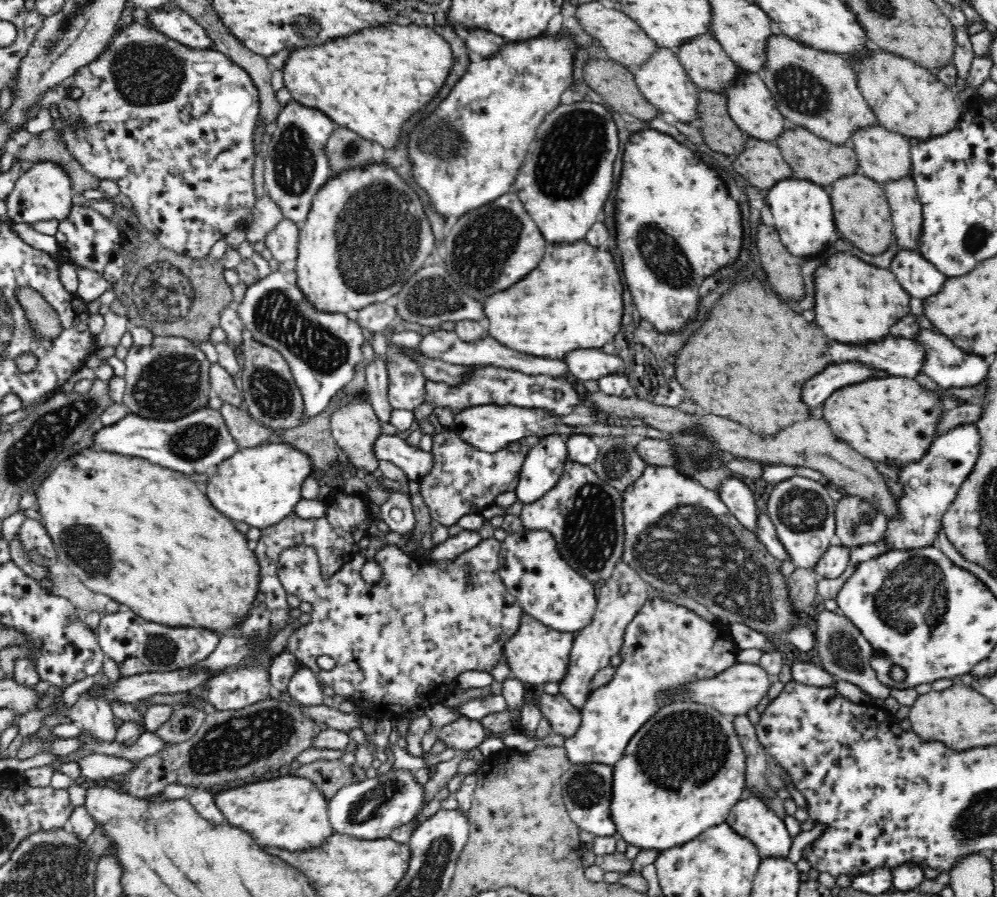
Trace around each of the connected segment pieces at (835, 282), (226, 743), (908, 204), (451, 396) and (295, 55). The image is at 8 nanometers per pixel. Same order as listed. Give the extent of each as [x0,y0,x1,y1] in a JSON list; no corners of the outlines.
[[814,252,910,342],[119,698,320,799],[883,173,923,249],[424,365,577,416],[281,19,452,148]]

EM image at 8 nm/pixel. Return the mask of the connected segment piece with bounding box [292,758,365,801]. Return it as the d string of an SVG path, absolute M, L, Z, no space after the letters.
M342 759L316 760L309 764L296 764L292 774L296 777L311 780L320 794L326 800L330 800L341 788L349 784L356 784L356 781L365 779L365 771L358 765L348 766Z

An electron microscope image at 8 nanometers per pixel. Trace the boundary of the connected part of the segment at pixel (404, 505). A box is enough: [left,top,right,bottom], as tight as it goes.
[380,491,416,536]

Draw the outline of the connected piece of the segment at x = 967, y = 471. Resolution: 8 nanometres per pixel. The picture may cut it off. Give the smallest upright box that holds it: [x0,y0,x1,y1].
[878,425,981,551]

